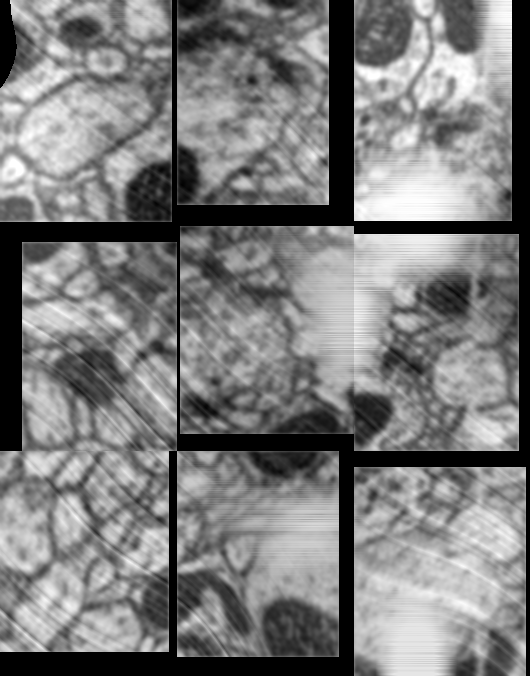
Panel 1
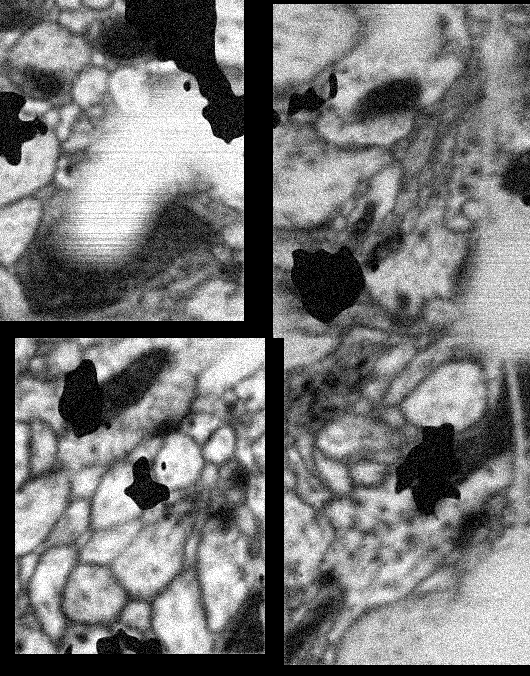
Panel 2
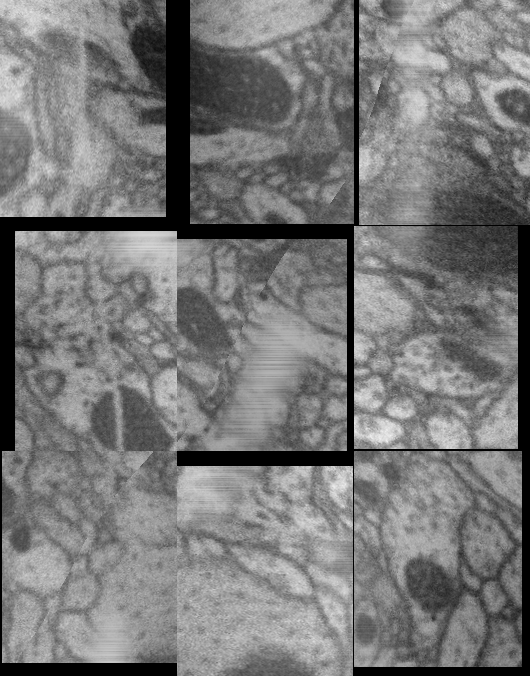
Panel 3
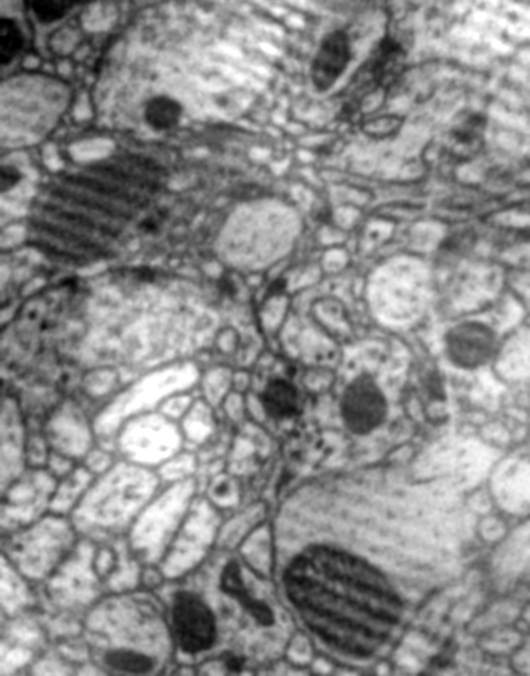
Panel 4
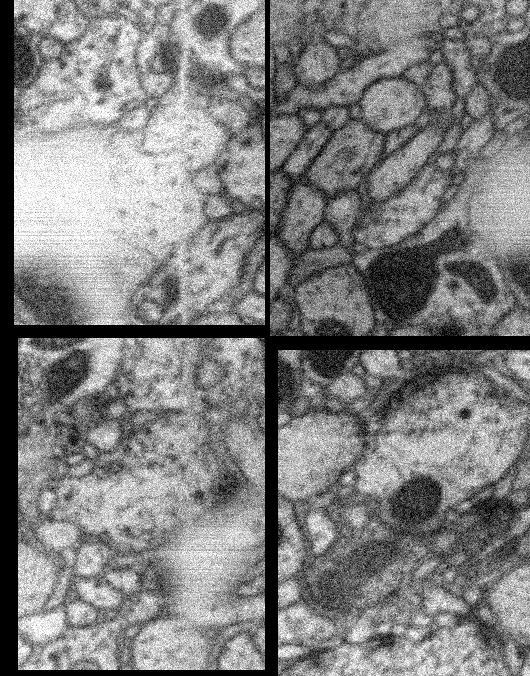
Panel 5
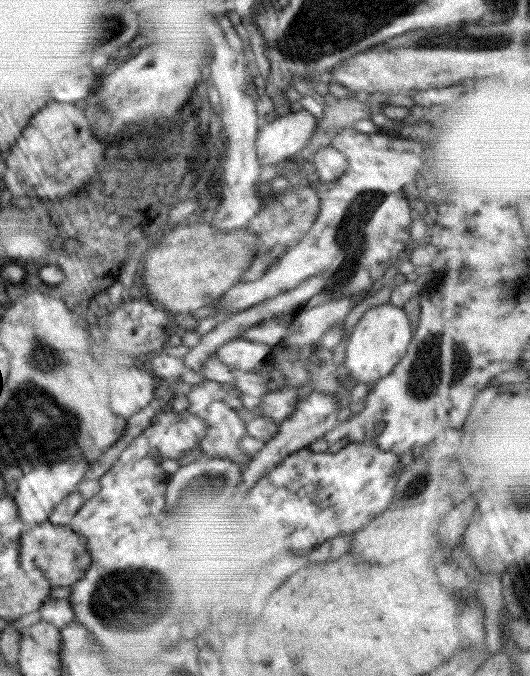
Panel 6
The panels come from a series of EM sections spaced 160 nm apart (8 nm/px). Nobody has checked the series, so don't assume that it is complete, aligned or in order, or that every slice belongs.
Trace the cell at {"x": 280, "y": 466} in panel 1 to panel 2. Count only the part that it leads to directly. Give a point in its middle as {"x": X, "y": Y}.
{"x": 310, "y": 491}

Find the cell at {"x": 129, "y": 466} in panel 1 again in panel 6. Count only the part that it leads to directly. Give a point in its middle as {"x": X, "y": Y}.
{"x": 59, "y": 556}

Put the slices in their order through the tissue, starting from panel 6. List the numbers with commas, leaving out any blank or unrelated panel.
6, 3, 2, 4, 5, 1

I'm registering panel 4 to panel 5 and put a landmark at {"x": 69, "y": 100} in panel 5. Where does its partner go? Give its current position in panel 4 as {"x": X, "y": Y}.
{"x": 338, "y": 434}

